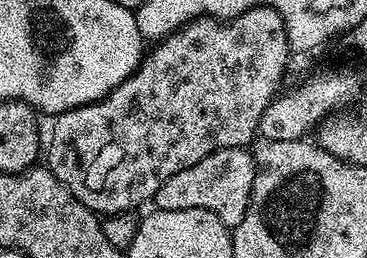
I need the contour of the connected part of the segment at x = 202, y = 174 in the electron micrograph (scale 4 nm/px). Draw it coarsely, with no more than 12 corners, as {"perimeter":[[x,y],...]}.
{"perimeter":[[219,148],[166,178],[159,210],[201,208],[230,230],[252,201],[256,161]]}

